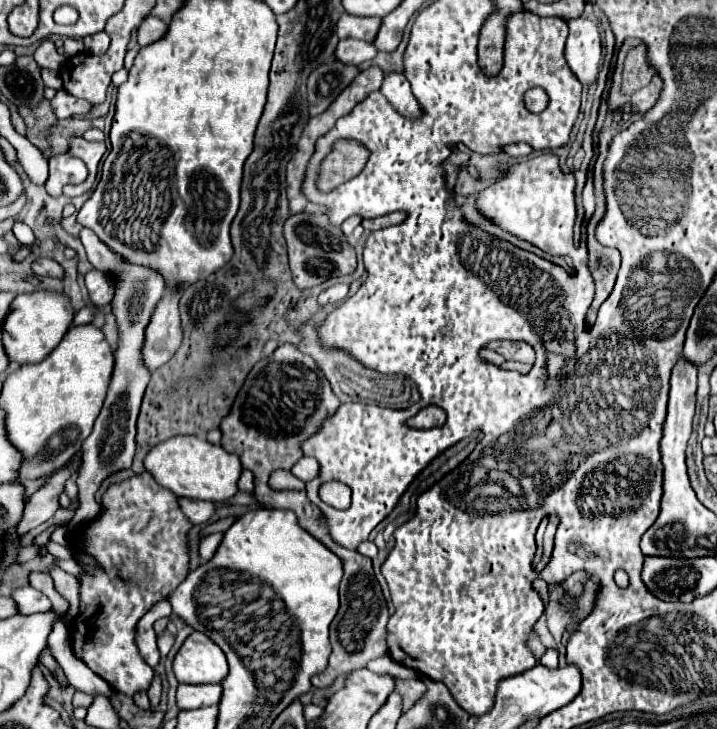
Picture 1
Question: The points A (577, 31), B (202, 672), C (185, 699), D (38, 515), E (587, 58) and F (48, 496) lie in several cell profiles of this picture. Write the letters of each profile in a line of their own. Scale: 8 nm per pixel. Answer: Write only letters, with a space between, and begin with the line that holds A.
A E
B
C
D F

